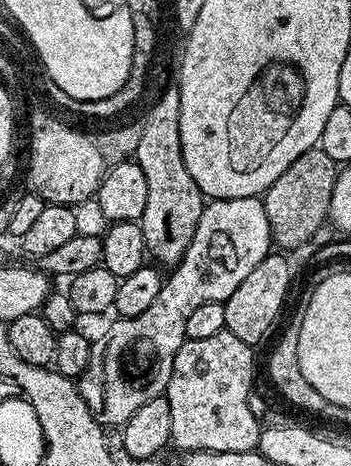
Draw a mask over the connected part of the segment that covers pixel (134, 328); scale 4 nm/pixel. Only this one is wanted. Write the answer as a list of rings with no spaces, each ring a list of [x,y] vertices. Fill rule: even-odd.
[[[262,197],[216,198],[204,205],[197,232],[193,232],[193,240],[179,265],[166,275],[161,292],[157,292],[157,300],[153,300],[153,304],[149,304],[149,308],[145,308],[141,316],[116,317],[115,323],[99,339],[96,337],[92,341],[89,368],[85,368],[83,375],[77,379],[77,385],[79,395],[83,397],[89,412],[99,421],[100,426],[121,428],[129,420],[129,416],[133,416],[133,412],[141,408],[141,404],[164,397],[169,376],[173,372],[177,348],[181,348],[181,344],[188,339],[185,323],[193,313],[193,308],[201,308],[201,304],[210,302],[226,302],[229,296],[233,296],[233,292],[237,292],[241,280],[245,280],[245,276],[249,276],[249,272],[253,272],[253,268],[257,268],[257,264],[261,264],[261,260],[265,260],[272,250],[271,225]]]

